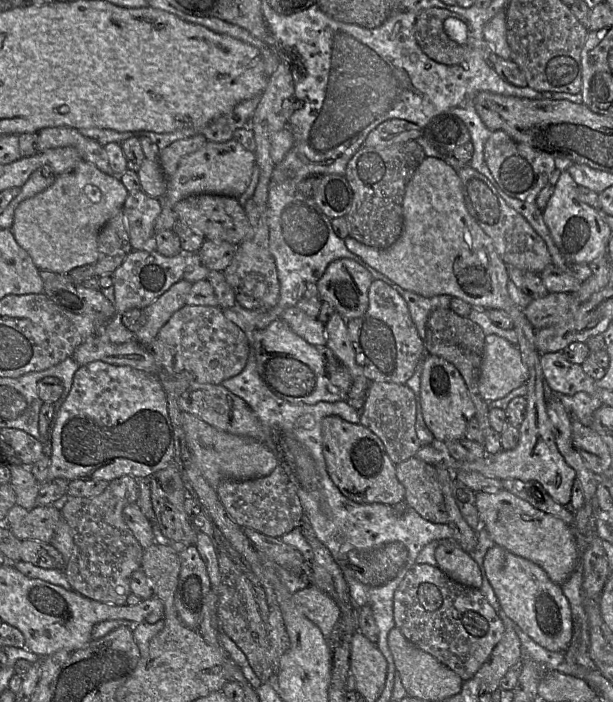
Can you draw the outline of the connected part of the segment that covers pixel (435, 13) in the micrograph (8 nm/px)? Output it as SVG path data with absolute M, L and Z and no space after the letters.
M442 8L422 10L415 22L415 39L421 50L432 60L444 65L462 63L473 48L473 40L458 44L444 30L447 18L461 20L463 16Z

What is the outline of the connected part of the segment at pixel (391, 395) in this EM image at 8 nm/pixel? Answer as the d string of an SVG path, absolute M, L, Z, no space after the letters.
M372 381L360 411L360 424L371 430L383 443L391 461L397 465L416 456L422 444L415 429L416 400L406 384Z

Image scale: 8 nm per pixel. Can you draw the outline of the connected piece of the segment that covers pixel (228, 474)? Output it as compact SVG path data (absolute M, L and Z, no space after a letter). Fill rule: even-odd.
M182 412L182 426L202 476L214 489L225 479L241 481L267 476L278 465L274 454L259 440L221 431L188 412Z

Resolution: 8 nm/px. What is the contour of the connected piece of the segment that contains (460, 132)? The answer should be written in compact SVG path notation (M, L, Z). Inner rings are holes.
M441 113L424 128L423 137L444 155L452 154L455 148L471 141L463 121L453 114Z

